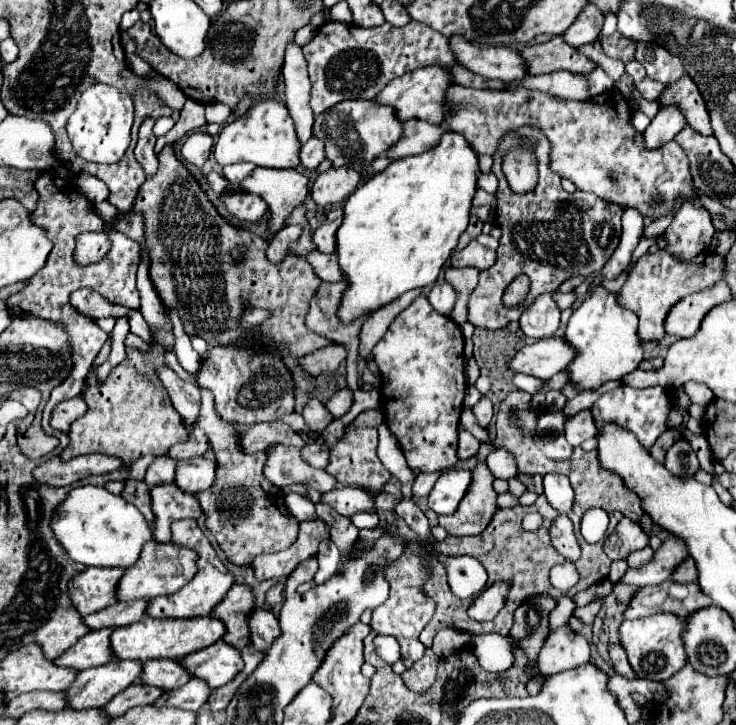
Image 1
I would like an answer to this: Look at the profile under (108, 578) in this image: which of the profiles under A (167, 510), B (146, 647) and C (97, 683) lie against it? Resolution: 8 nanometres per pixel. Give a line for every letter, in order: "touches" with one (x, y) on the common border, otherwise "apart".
A: apart
B: apart
C: apart

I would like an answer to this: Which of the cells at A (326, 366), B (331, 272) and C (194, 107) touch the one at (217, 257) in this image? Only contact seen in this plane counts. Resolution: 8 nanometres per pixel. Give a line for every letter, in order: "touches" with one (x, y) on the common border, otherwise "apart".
A: touches (316, 349)
B: touches (313, 268)
C: touches (163, 147)

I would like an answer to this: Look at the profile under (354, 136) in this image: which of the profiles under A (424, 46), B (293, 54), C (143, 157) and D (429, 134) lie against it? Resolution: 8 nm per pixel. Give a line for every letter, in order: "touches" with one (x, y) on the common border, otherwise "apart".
A: touches (343, 101)
B: touches (312, 125)
C: apart
D: touches (396, 140)

